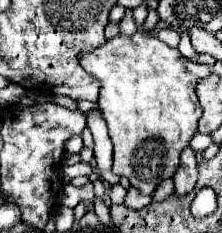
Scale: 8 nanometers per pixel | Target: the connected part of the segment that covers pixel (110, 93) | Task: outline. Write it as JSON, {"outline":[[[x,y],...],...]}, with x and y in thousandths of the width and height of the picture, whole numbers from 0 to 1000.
{"outline":[[[613,137],[595,155],[532,146],[486,172],[468,197],[378,232],[360,249],[369,292],[459,352],[441,464],[486,532],[486,575],[514,618],[514,747],[568,755],[604,807],[649,833],[685,833],[730,773],[757,773],[793,747],[811,712],[811,652],[856,618],[874,567],[892,558],[892,515],[910,464],[874,403],[892,361],[892,292],[874,266],[820,266],[811,223],[676,155],[667,137]]]}

